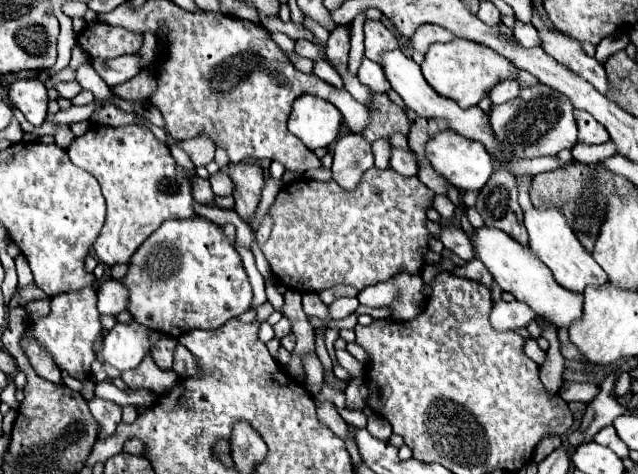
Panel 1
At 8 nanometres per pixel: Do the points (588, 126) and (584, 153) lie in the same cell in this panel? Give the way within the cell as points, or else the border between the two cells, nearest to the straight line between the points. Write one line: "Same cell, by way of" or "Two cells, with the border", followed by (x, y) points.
Two cells, with the border (578, 143), (601, 145), (606, 144), (610, 141)

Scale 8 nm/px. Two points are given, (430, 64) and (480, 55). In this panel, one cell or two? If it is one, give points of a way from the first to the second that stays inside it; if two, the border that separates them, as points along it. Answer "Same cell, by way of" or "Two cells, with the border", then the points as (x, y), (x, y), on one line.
Same cell, by way of (452, 54)

